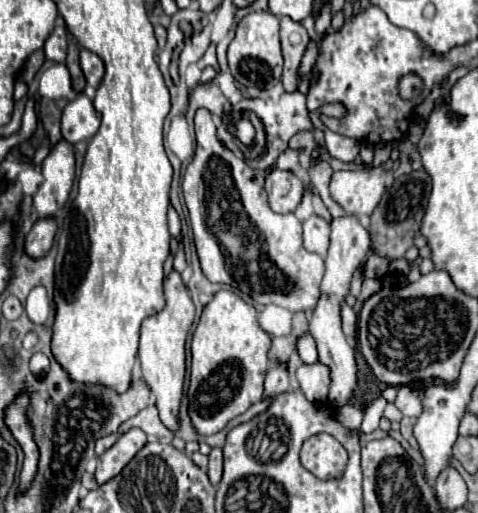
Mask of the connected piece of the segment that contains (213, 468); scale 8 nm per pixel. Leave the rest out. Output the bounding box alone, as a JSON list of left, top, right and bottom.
[208,448,222,486]

